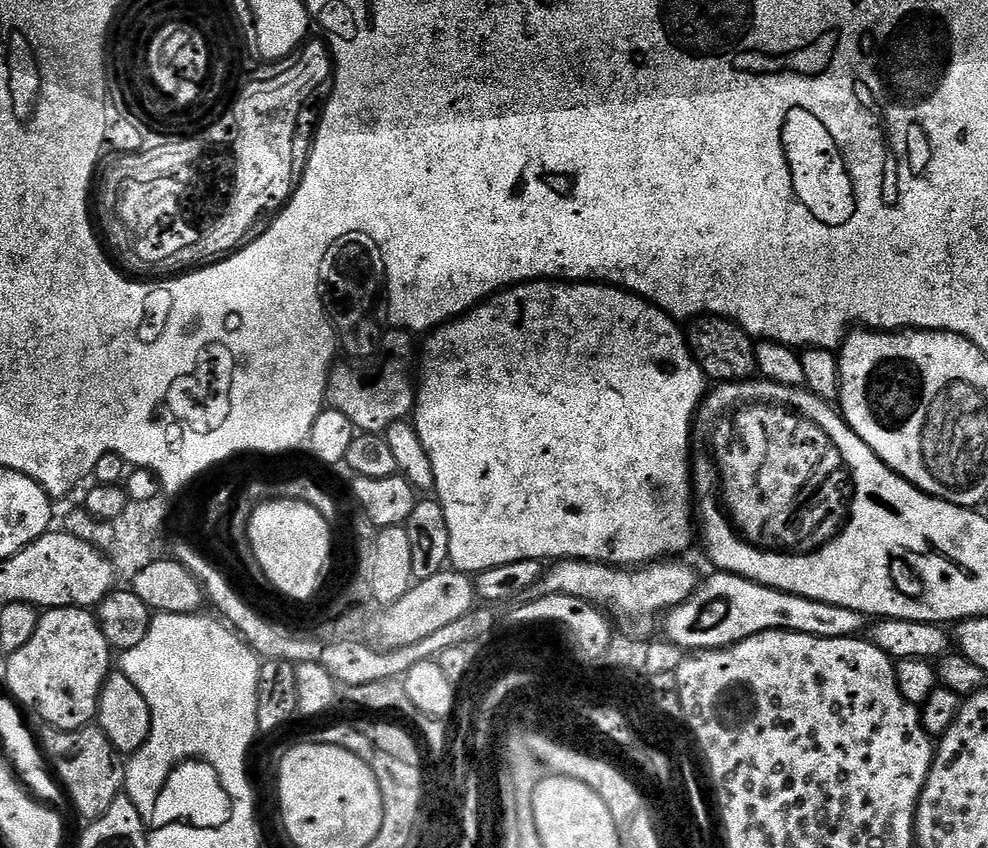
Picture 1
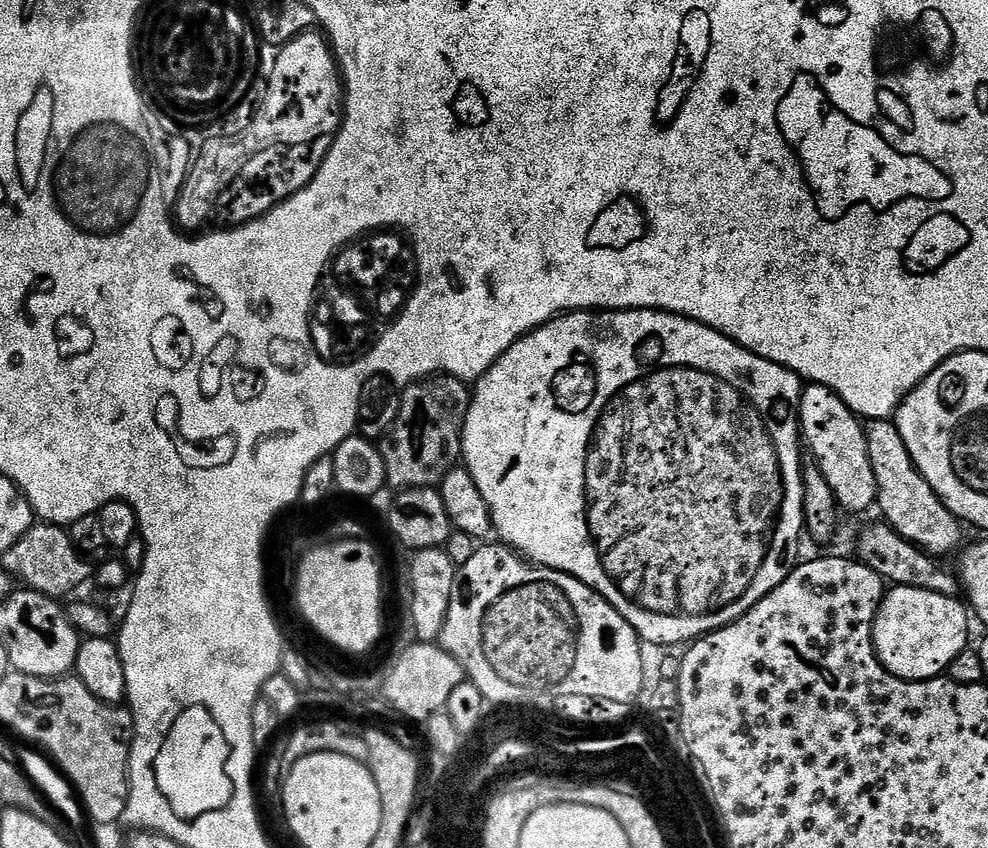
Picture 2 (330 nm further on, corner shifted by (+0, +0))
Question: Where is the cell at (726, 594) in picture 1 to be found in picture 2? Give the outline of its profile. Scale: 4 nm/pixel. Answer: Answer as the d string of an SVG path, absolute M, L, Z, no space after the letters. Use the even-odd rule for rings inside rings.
M901 584L889 587L872 623L872 645L876 648L876 656L883 662L884 669L903 680L935 680L943 677L950 662L954 662L954 658L958 658L958 654L962 654L969 647L970 612L960 602L955 596L943 596L934 590L918 590L914 586Z

